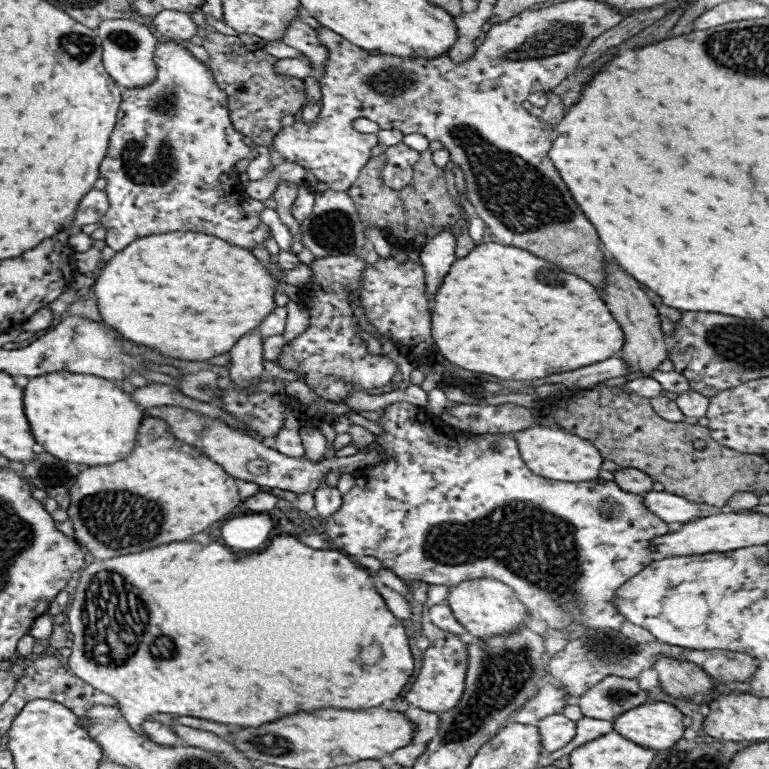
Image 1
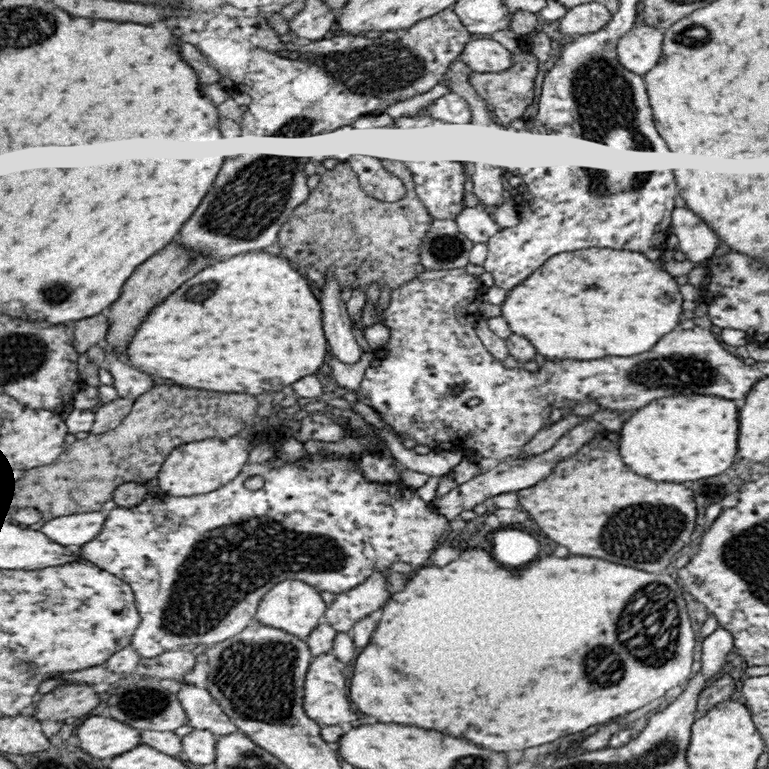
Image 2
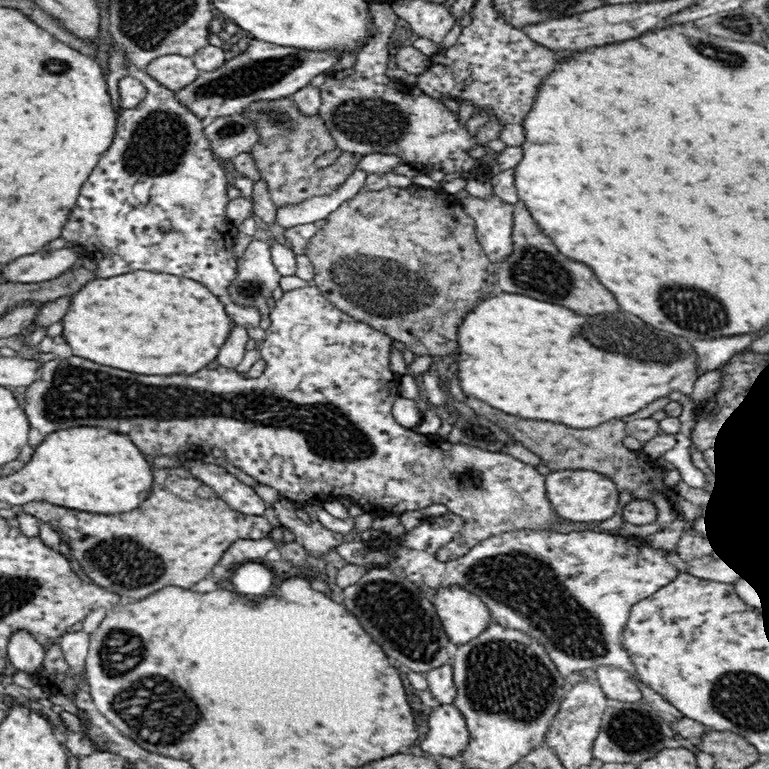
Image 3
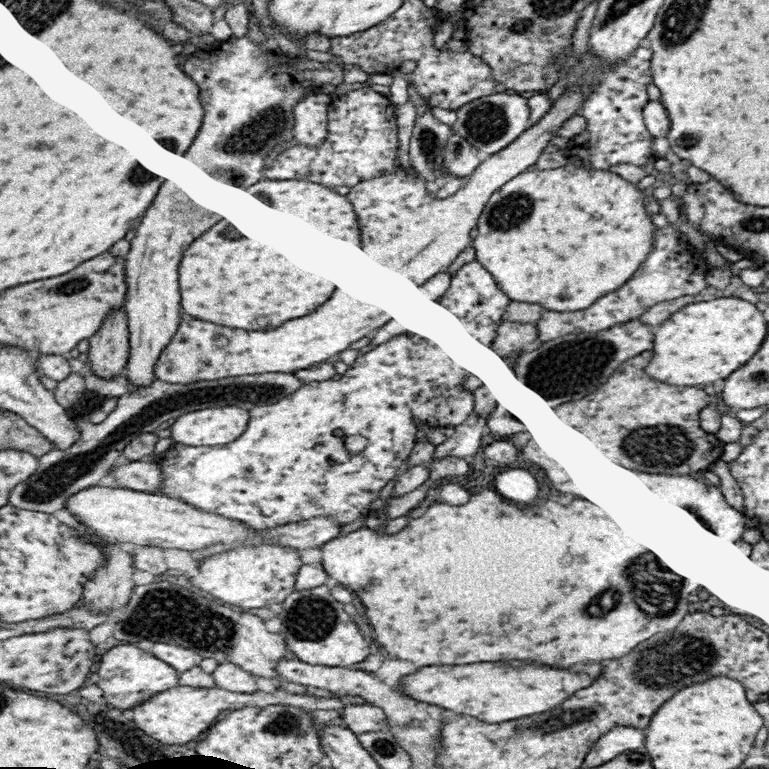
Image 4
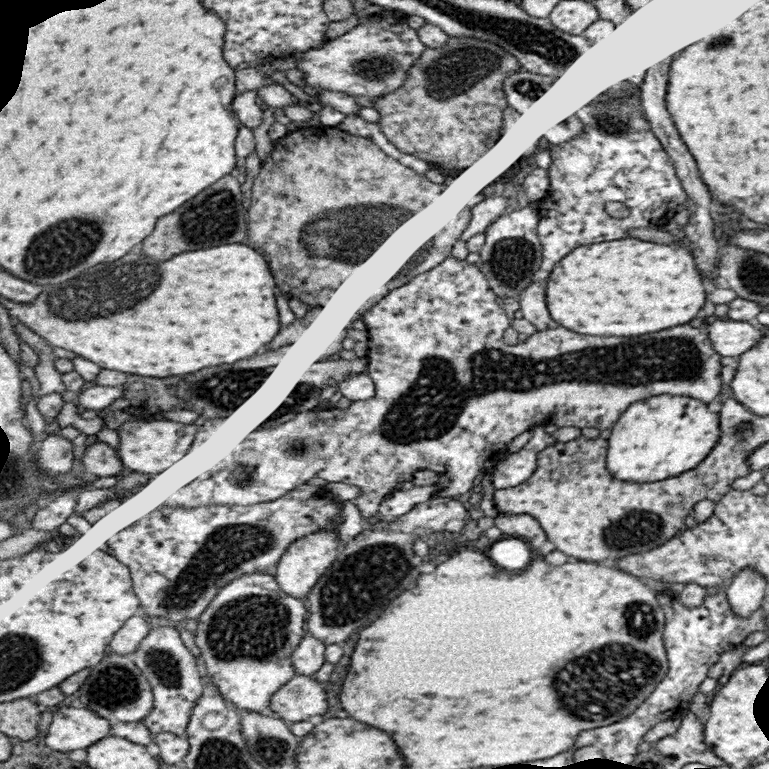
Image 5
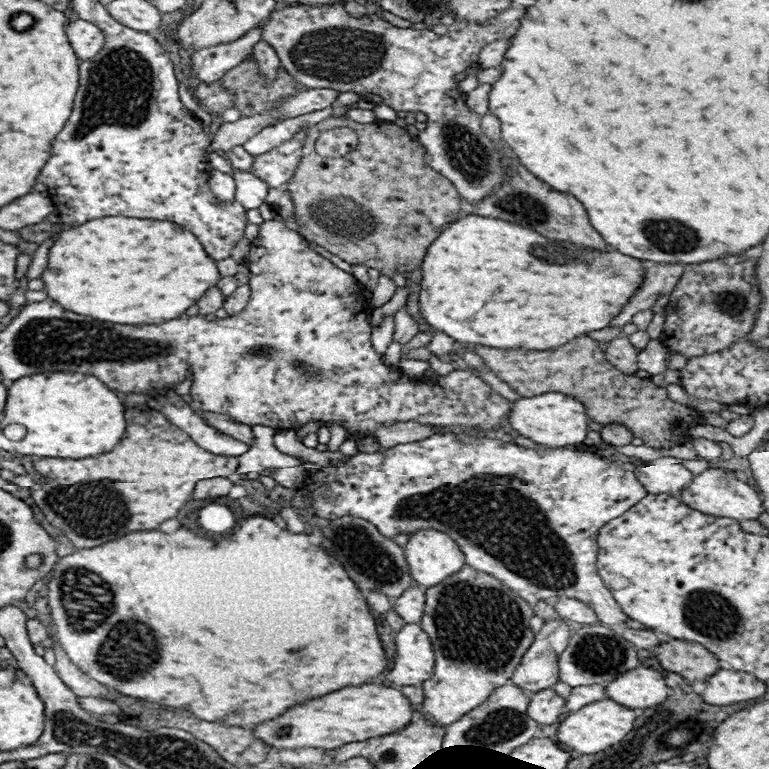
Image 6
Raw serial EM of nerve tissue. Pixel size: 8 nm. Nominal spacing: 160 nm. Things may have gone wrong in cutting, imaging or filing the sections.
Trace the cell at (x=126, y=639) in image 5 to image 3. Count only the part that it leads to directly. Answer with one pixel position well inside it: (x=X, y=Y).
(x=616, y=684)

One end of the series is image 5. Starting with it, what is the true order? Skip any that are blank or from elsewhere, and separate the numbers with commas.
5, 3, 6, 2, 1, 4

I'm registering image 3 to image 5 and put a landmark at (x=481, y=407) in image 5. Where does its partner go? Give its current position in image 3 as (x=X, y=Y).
(x=288, y=435)

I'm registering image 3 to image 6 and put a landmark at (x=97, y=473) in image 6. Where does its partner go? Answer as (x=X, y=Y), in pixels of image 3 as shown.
(x=114, y=528)

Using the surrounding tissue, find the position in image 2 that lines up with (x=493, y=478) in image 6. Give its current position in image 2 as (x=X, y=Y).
(x=248, y=524)

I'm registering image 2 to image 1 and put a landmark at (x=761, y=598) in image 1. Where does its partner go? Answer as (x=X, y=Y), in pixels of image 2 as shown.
(x=7, y=612)

